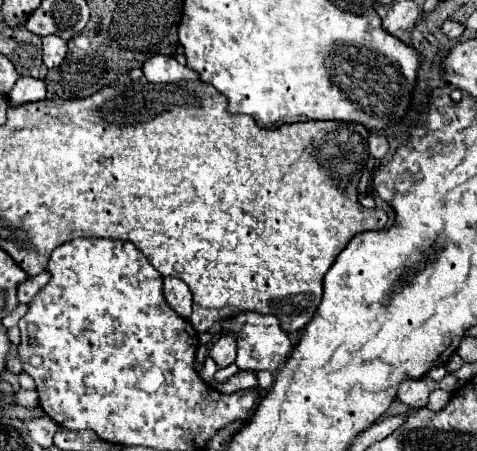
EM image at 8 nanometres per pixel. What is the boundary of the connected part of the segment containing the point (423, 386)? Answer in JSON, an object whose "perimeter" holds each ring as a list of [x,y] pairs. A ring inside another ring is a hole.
{"perimeter":[[[424,376],[420,380],[404,380],[400,386],[398,386],[398,394],[396,398],[400,402],[404,402],[406,406],[410,408],[424,408],[426,402],[428,402],[428,394],[432,390],[440,388],[438,382],[434,382],[432,378]]]}

